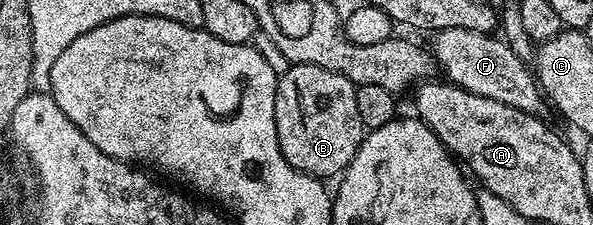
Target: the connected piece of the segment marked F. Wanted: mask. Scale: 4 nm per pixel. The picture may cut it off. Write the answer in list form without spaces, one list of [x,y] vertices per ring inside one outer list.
[[[467,28],[438,30],[434,37],[433,45],[431,44],[433,58],[442,74],[445,73],[446,75],[443,75],[452,84],[471,91],[472,94],[482,95],[483,98],[498,100],[499,103],[505,103],[509,107],[516,107],[519,111],[525,111],[528,114],[535,114],[540,117],[547,115],[545,113],[549,111],[549,105],[541,92],[540,85],[536,82],[534,72],[526,62],[516,58],[515,53],[502,38],[492,34],[469,31]]]

